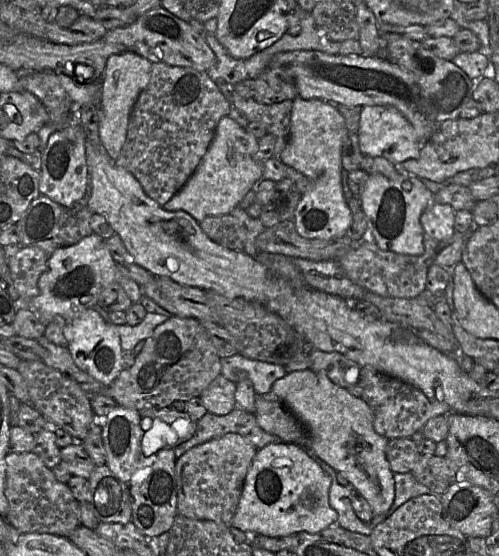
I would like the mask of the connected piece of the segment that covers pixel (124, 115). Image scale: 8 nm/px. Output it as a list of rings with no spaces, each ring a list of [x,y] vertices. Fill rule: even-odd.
[[[133,52],[112,54],[106,60],[99,93],[99,138],[109,157],[116,160],[127,136],[132,109],[141,92],[147,87],[152,63]]]

